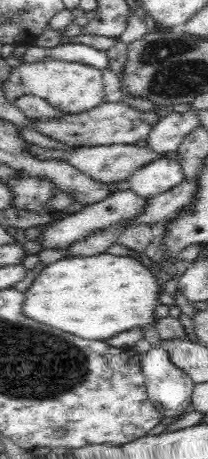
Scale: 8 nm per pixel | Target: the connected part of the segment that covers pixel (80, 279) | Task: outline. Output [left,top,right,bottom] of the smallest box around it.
[23,253,163,341]

